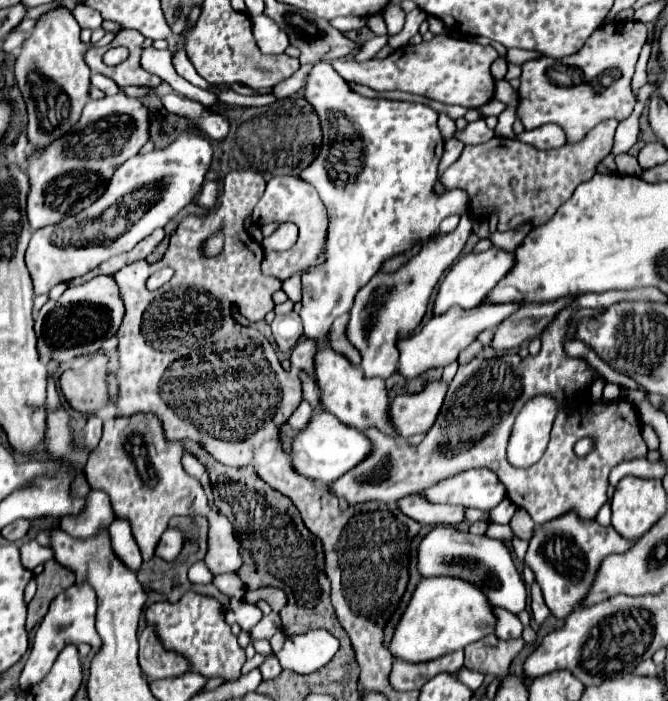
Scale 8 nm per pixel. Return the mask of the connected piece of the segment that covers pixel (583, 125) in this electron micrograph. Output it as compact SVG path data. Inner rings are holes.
M609 22L595 30L587 44L573 56L559 60L539 58L525 62L517 108L517 118L523 122L525 130L555 122L563 128L567 144L575 144L581 142L587 132L603 120L625 120L635 106L631 78L645 40L647 26L643 22ZM603 78L613 78L613 82L601 92L595 92L595 82L603 82Z

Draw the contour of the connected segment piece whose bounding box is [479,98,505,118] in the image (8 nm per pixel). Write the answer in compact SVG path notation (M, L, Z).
M493 98L489 104L481 106L481 108L479 108L479 112L481 112L481 116L483 116L483 118L487 118L487 116L499 116L499 112L501 112L503 108L505 108L505 106L503 106L497 98Z

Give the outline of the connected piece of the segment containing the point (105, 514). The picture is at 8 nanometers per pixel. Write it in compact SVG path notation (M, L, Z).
M91 490L87 496L87 512L83 512L83 520L67 518L67 520L59 522L59 526L63 532L69 532L69 536L91 538L99 530L109 528L113 520L115 520L115 514L113 514L113 508L107 500L107 494Z

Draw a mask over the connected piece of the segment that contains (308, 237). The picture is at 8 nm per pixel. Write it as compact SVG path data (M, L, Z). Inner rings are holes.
M275 176L267 182L267 190L261 196L259 204L255 206L255 222L257 224L269 224L269 222L293 222L299 228L299 242L289 250L289 252L271 252L265 254L263 259L263 272L269 276L275 276L279 280L287 280L291 274L297 270L309 268L309 266L319 266L323 264L323 250L325 250L325 240L327 240L327 210L323 202L319 200L319 194L315 188L295 176Z

